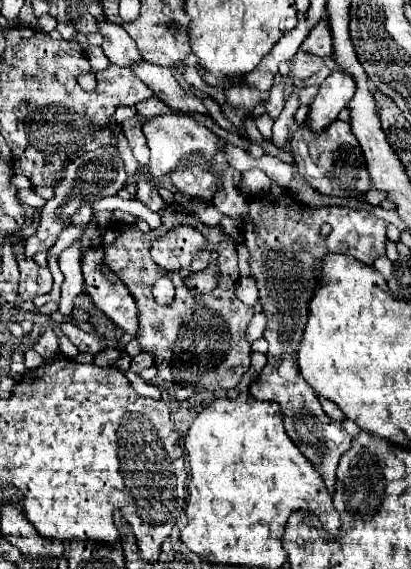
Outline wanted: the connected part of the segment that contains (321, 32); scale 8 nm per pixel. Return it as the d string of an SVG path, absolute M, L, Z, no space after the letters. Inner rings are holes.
M326 17L320 19L320 23L310 31L310 35L306 37L306 41L302 43L304 51L310 51L314 55L332 55L332 47L330 47L330 29L326 27Z

